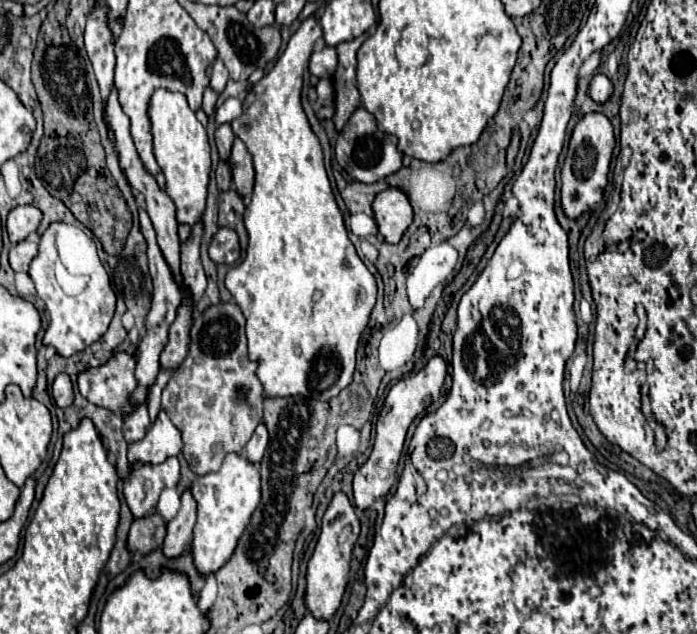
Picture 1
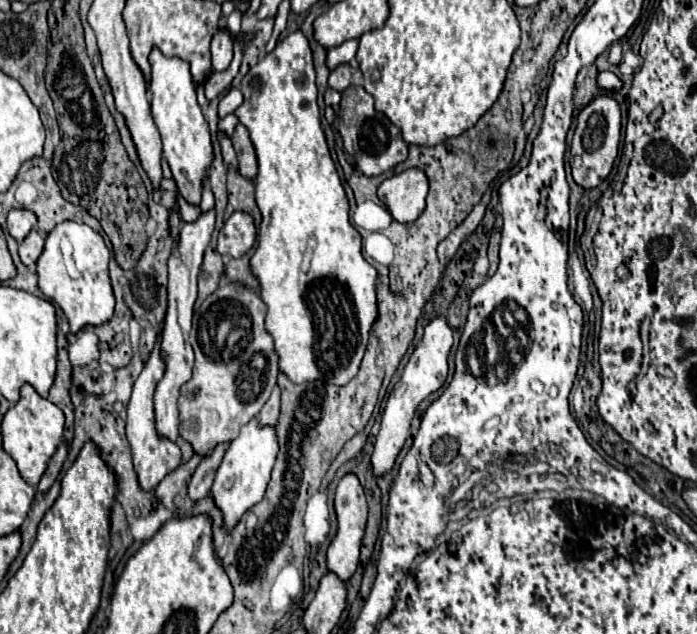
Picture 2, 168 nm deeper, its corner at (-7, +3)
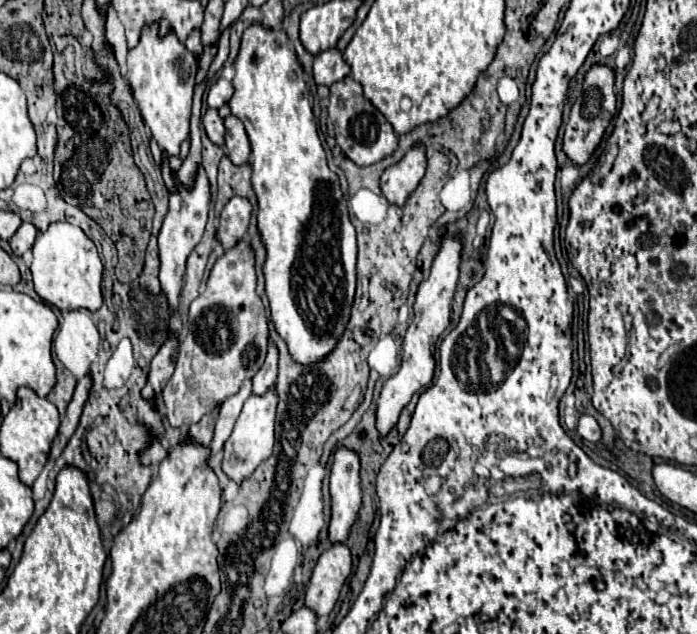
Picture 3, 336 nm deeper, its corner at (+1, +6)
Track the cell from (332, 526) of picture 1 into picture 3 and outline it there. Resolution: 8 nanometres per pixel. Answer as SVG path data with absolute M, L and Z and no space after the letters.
M348 447L336 449L330 469L330 495L332 495L330 541L344 543L362 505L360 459L354 449Z

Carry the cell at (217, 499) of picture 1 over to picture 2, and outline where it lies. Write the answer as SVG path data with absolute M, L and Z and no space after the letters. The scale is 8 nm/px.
M254 418L246 426L242 426L240 436L230 444L226 450L226 456L222 464L218 466L214 484L212 484L212 498L214 504L220 508L222 518L224 518L224 528L232 530L240 518L262 500L266 486L270 482L270 470L274 466L278 454L278 440L276 440L276 430L274 428L264 428L260 422Z

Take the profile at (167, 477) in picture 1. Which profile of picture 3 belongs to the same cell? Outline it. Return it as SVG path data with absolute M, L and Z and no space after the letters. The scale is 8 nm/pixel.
M152 441L150 447L140 453L140 461L142 461L144 465L156 465L156 463L160 463L166 455L168 455L168 453L166 453L164 447L160 445L160 441Z

